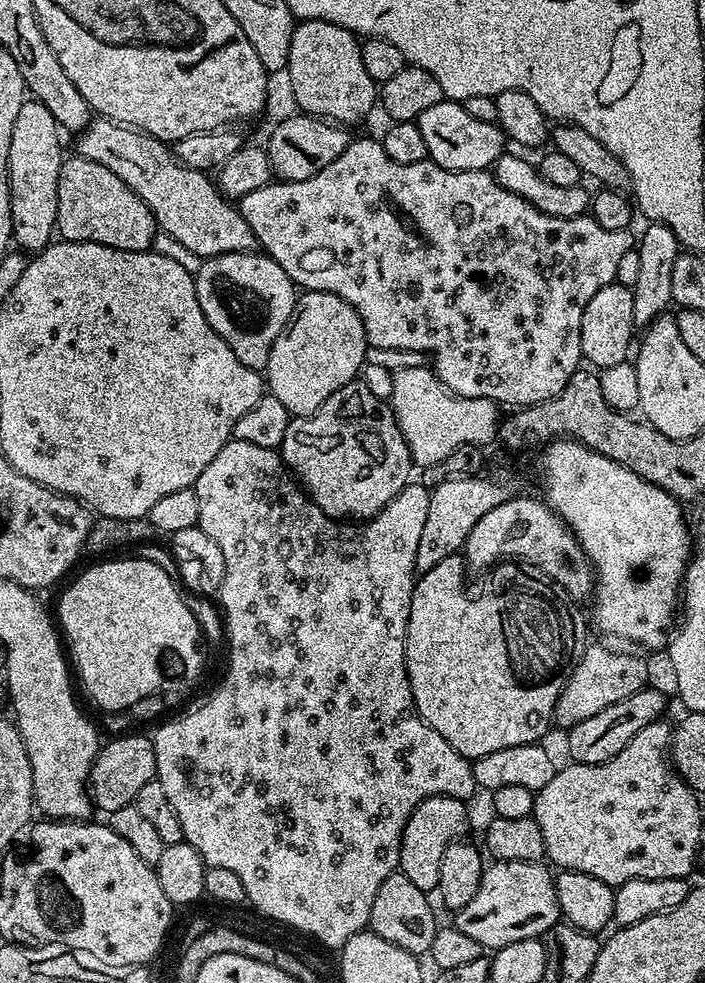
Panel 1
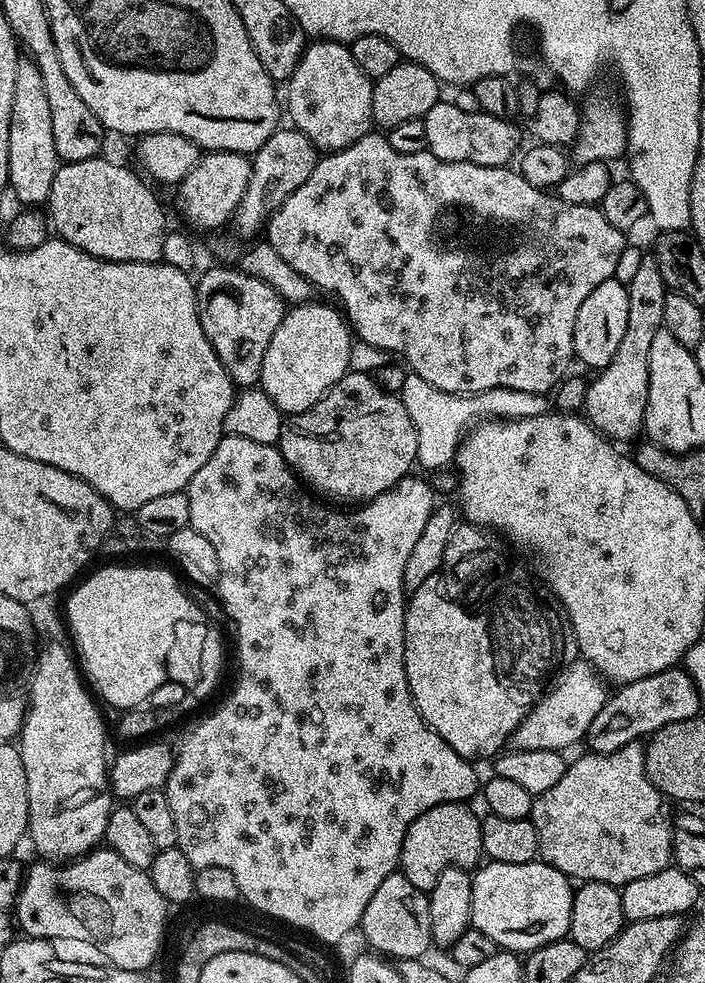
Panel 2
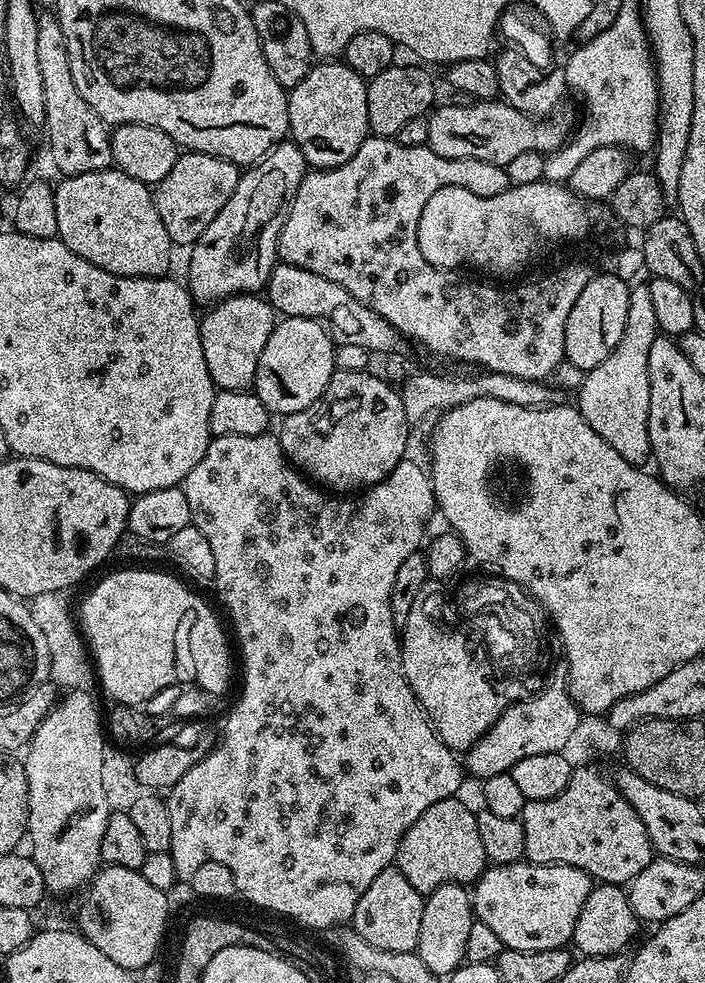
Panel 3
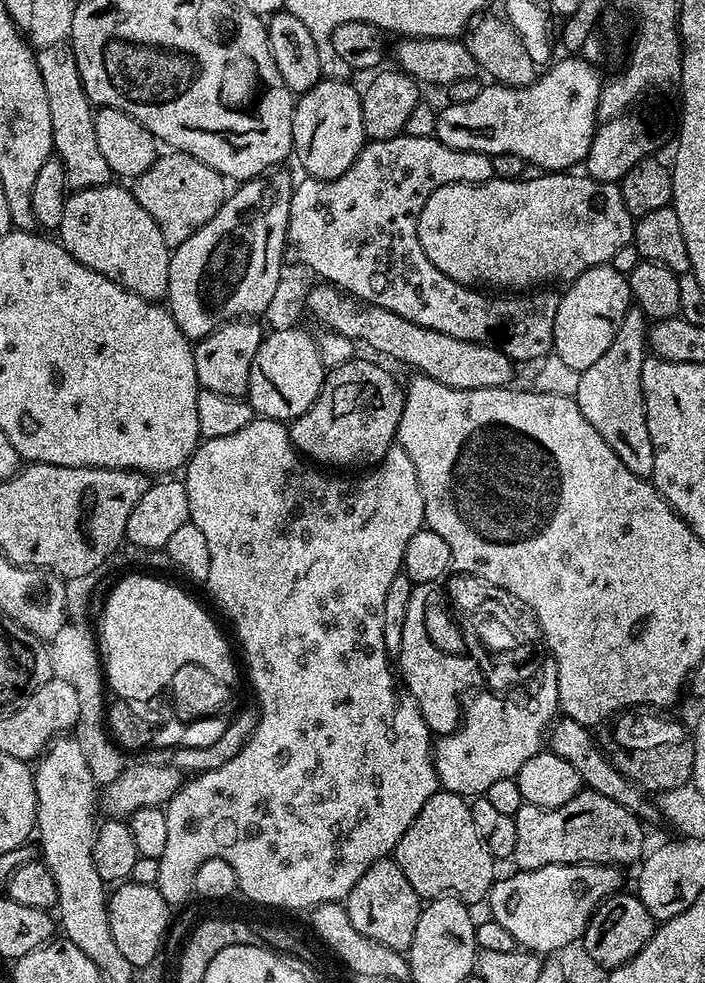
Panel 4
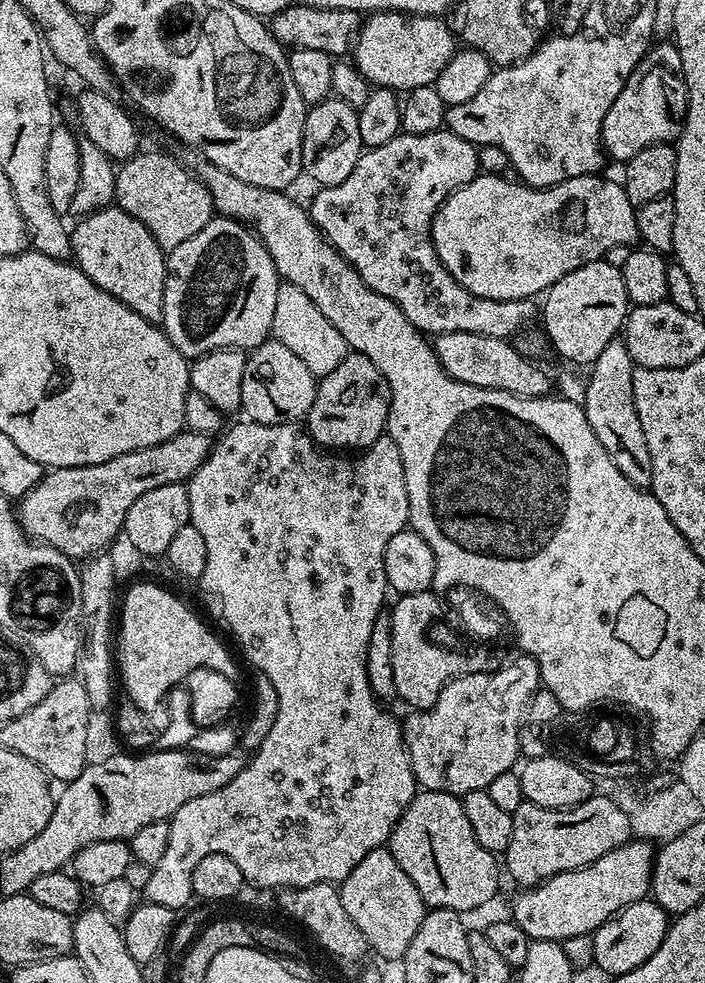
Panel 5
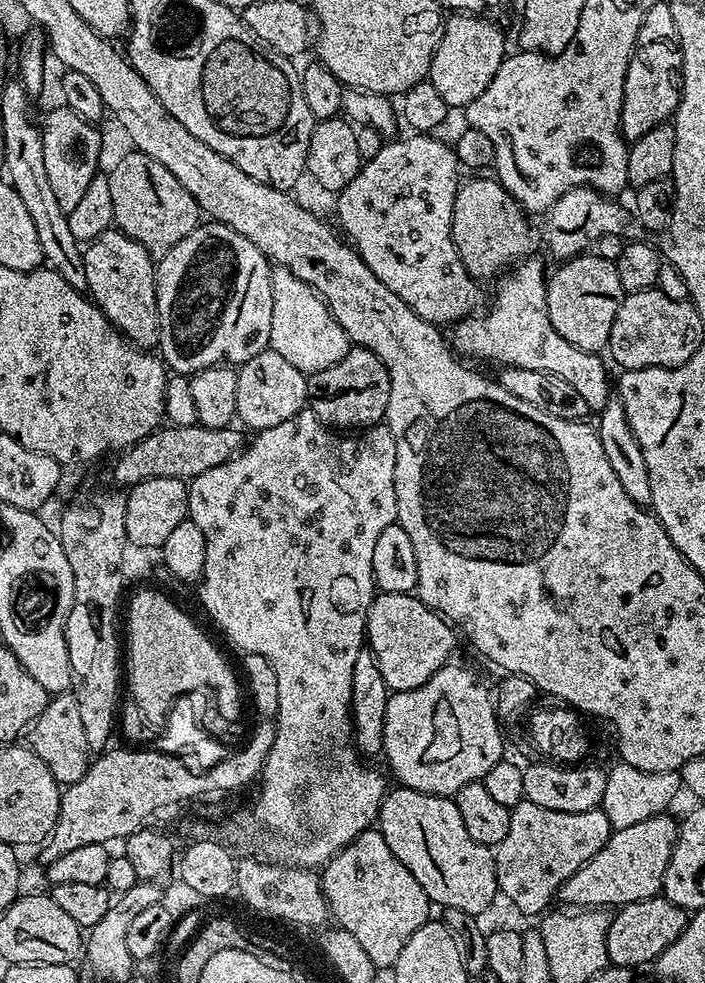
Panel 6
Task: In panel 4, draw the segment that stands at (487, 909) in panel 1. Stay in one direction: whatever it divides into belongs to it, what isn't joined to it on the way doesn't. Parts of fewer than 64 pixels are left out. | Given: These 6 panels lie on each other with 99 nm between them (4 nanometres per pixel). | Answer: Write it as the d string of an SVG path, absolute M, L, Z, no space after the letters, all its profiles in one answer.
M555 864L542 866L533 872L513 871L513 876L497 879L488 891L486 905L491 919L497 920L510 934L514 934L521 949L537 954L556 954L562 946L583 937L594 910L607 896L621 891L619 867L611 864Z

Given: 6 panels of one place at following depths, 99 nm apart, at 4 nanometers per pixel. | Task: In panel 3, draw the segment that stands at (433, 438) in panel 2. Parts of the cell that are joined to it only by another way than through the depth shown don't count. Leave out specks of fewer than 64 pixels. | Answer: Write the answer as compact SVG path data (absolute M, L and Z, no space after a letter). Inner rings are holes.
M481 371L480 376L439 376L436 372L420 372L417 376L409 375L402 384L404 413L409 425L424 424L428 419L439 417L462 402L474 398L502 398L502 402L514 402L516 406L531 408L549 408L569 403L570 397L560 388L551 388L551 383L526 378L514 378L514 374L498 374ZM432 416L432 417L431 417Z

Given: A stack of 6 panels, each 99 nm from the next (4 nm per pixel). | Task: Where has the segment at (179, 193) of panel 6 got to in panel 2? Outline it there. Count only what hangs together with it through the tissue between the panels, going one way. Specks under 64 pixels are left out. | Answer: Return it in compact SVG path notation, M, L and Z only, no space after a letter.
M208 152L201 155L200 161L194 166L184 180L178 185L180 191L180 212L196 228L220 228L231 221L236 215L236 208L246 194L246 186L250 186L252 177L251 159L243 152Z

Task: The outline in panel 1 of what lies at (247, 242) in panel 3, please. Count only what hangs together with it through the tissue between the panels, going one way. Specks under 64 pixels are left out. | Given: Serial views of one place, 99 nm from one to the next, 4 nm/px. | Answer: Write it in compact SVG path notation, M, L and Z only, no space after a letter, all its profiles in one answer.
M295 114L288 116L268 136L266 147L268 158L272 167L272 175L277 181L305 180L318 170L330 166L342 150L350 143L350 136L347 136L345 129L335 122L321 120L319 116L307 114Z

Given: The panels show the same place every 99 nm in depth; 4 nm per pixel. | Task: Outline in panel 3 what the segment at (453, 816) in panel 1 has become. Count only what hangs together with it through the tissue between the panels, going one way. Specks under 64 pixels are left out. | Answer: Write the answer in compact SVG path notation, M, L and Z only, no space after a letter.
M460 798L434 802L406 830L396 851L395 867L422 894L433 892L443 884L475 885L486 867L482 838L478 838L476 812L468 809Z

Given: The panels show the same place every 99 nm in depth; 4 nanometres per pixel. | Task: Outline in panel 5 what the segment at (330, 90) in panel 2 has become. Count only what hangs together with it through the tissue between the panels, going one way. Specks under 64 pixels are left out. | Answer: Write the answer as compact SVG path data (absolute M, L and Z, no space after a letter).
M329 98L308 108L302 130L302 162L304 172L317 180L317 185L341 184L350 178L350 170L358 162L364 148L362 134L358 134L357 109L346 102Z

